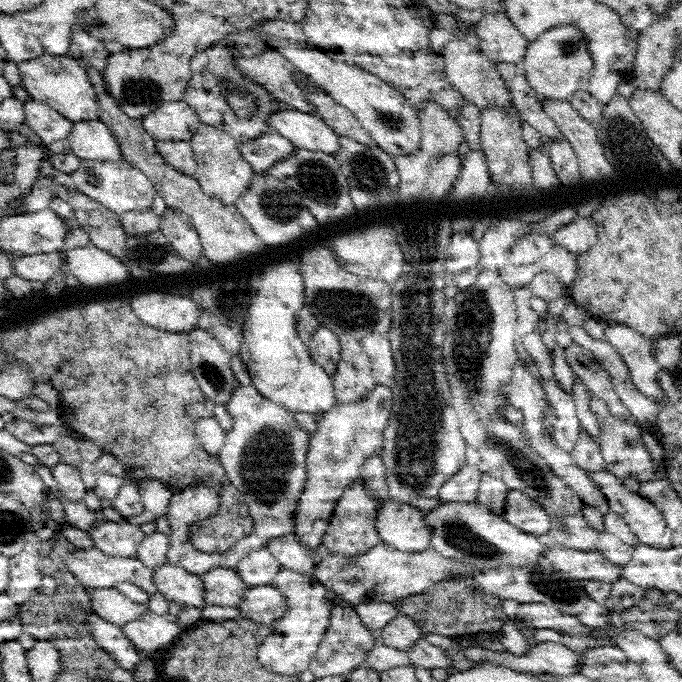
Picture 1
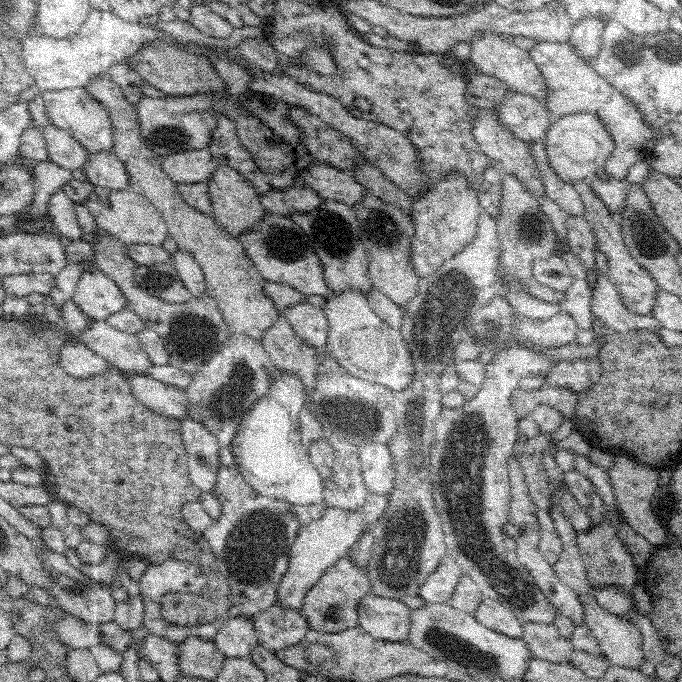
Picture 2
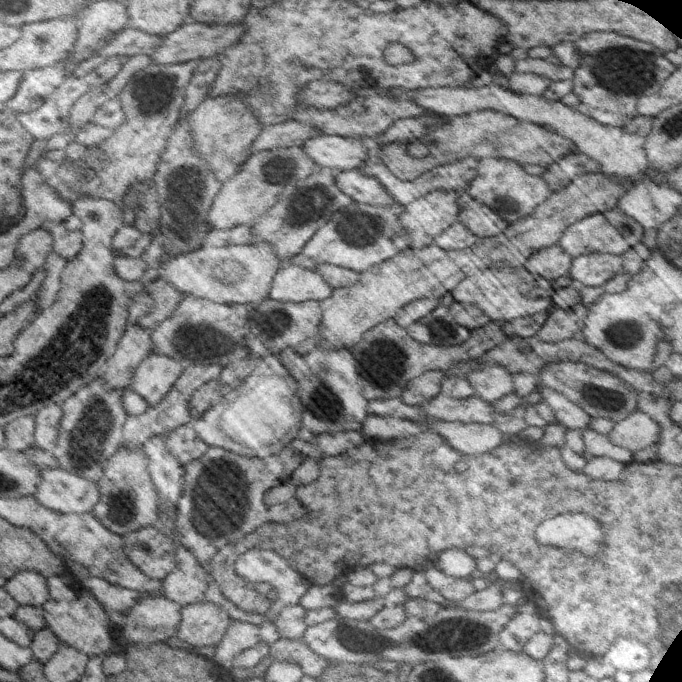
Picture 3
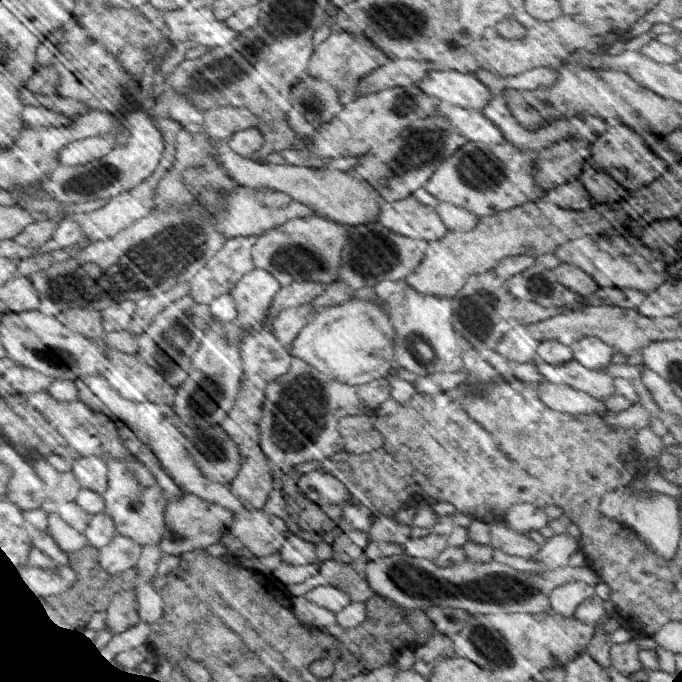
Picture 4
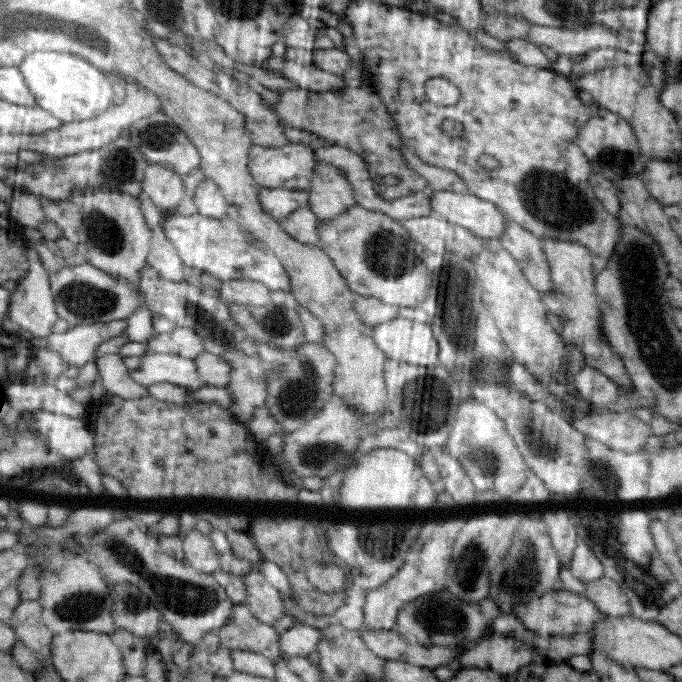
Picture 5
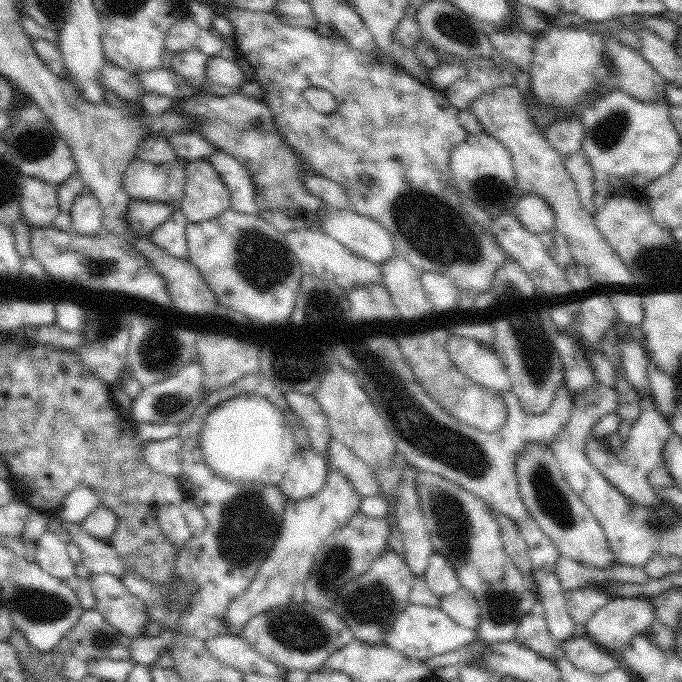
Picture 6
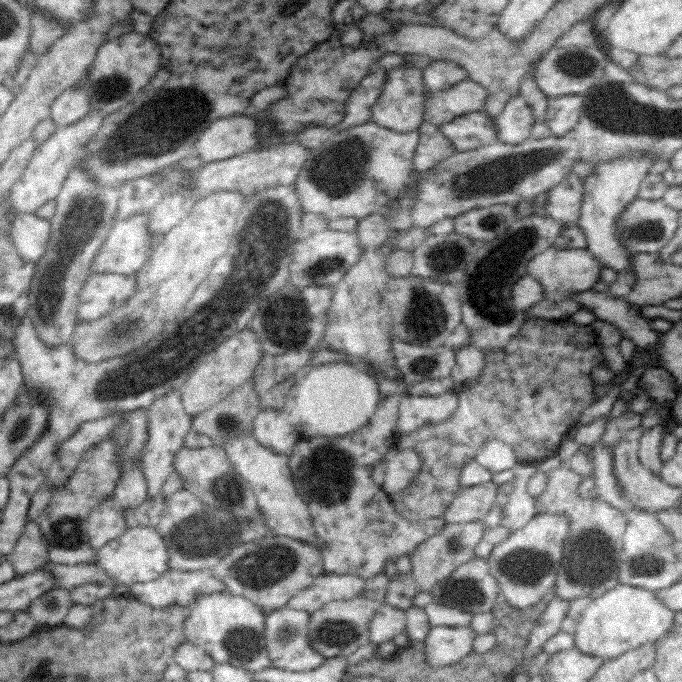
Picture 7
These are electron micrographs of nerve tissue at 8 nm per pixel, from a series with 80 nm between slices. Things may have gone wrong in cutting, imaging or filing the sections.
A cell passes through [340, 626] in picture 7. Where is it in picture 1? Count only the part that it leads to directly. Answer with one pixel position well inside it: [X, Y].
[221, 586]

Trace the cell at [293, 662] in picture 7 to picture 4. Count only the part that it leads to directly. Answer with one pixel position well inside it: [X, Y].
[191, 522]

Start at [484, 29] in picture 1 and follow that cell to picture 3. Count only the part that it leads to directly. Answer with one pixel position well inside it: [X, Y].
[227, 2]

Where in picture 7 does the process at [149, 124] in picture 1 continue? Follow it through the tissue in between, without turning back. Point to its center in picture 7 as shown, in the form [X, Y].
[470, 131]

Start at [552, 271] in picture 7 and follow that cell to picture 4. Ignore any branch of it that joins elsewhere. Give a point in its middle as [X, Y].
[590, 352]

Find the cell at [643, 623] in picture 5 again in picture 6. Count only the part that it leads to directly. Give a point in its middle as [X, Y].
[507, 659]

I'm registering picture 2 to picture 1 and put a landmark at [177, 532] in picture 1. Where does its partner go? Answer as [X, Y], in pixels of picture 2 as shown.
[153, 602]

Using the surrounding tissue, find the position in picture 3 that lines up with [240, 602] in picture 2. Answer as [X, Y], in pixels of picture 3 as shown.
[203, 557]

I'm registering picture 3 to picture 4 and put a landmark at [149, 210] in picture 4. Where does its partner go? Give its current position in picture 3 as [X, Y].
[40, 317]

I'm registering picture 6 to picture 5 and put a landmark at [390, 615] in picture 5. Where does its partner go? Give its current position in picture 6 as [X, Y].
[243, 628]

